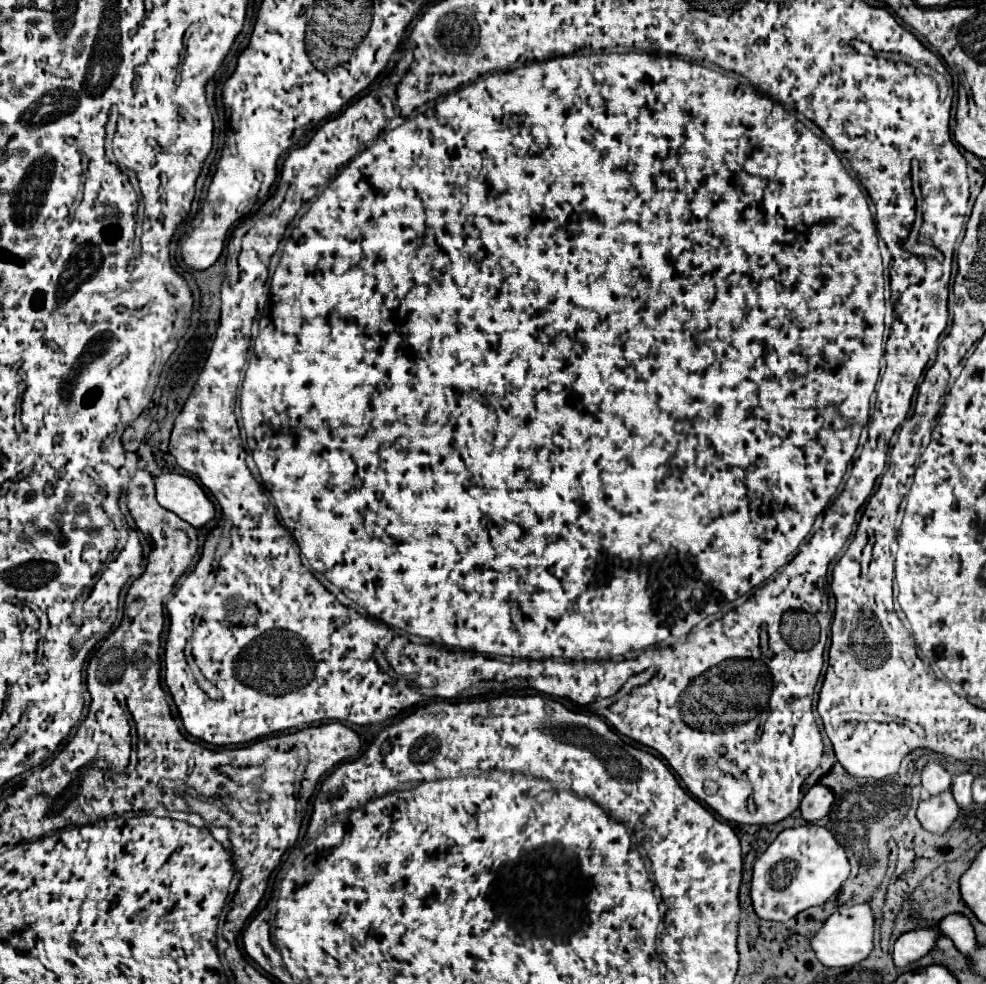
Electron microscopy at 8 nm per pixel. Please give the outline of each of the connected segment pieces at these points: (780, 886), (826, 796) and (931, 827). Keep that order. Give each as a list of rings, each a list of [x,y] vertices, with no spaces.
[[[817,824],[783,830],[757,858],[751,880],[751,900],[759,918],[787,922],[799,912],[825,904],[849,878],[851,866],[833,834]]]
[[[815,784],[801,800],[801,816],[807,822],[815,822],[829,814],[831,804],[833,804],[833,792],[823,784]]]
[[[943,792],[929,800],[919,802],[917,820],[931,834],[943,834],[951,828],[951,824],[959,818],[959,806],[955,804],[951,792]]]

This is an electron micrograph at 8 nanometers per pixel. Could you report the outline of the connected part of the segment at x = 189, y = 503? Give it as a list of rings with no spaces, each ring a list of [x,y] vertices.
[[[161,474],[155,482],[157,502],[175,512],[179,518],[201,528],[215,518],[215,506],[203,492],[203,488],[185,474]]]

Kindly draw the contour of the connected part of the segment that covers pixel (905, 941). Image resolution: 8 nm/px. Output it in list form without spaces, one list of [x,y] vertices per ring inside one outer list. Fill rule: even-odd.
[[[917,928],[899,936],[892,951],[895,966],[905,968],[911,962],[917,962],[935,948],[935,940],[939,940],[939,932],[935,932],[935,928]]]

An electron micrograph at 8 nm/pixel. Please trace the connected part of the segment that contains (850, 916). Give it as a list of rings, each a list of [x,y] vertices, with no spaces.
[[[869,902],[855,904],[849,908],[837,908],[823,928],[813,936],[811,948],[815,950],[817,958],[829,966],[829,968],[841,968],[841,966],[853,966],[859,964],[869,956],[873,950],[873,932],[875,932],[875,916]]]

